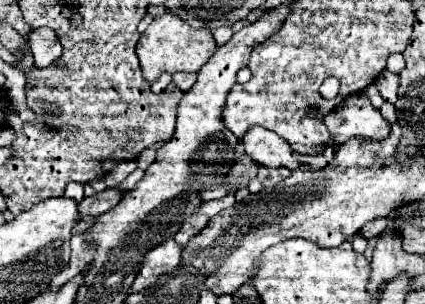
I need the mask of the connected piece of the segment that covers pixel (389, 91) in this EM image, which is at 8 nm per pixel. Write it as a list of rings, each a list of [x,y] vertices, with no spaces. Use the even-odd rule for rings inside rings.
[[[383,71],[377,81],[375,81],[381,97],[387,101],[387,103],[395,103],[397,101],[397,87],[399,87],[399,75],[391,73],[391,71]]]

